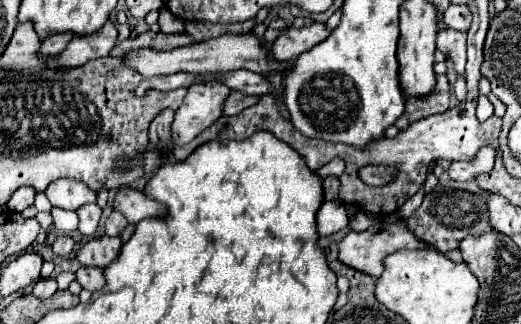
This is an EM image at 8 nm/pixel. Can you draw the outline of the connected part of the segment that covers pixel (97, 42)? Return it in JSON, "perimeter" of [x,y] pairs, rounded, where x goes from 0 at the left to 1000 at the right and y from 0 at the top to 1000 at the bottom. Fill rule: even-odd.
{"perimeter":[[[207,62],[188,99],[169,111],[142,111],[131,136],[131,148],[111,173],[115,204],[146,210],[165,198],[169,185],[207,173],[211,154],[223,142],[226,93],[215,62]]]}

